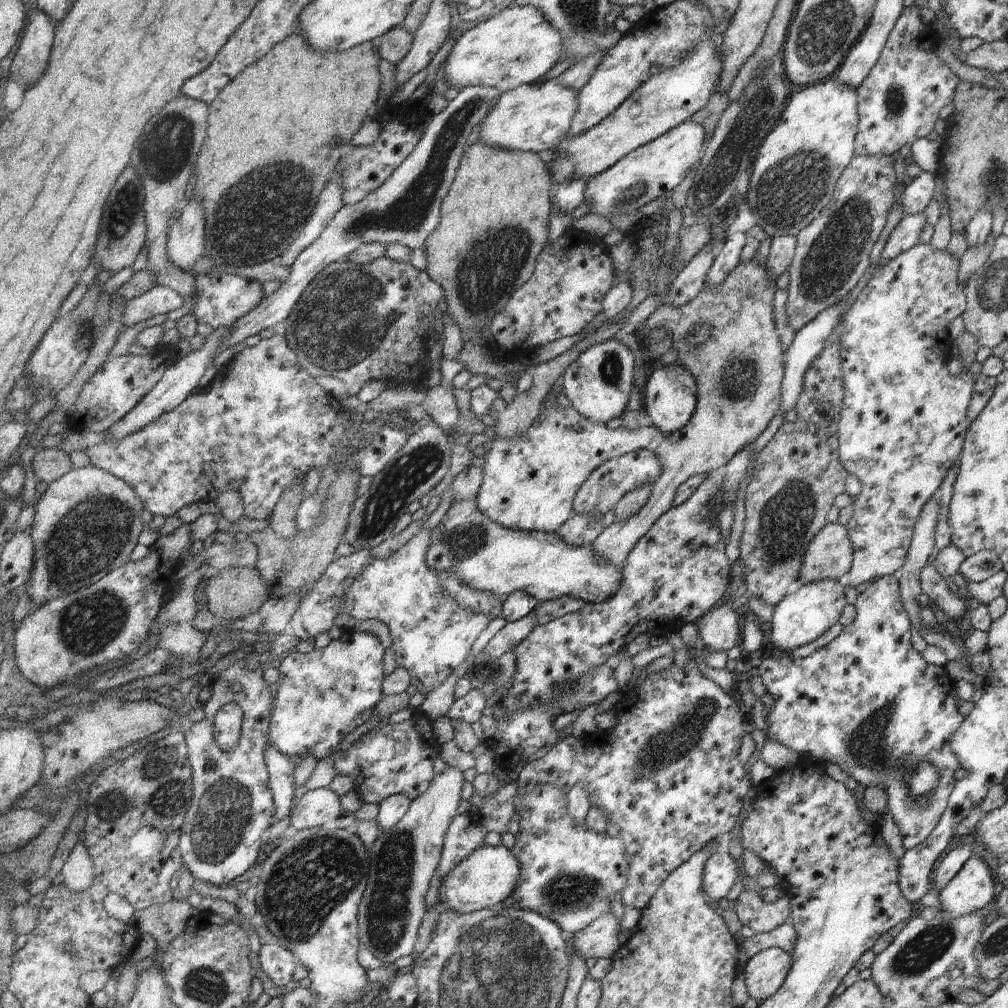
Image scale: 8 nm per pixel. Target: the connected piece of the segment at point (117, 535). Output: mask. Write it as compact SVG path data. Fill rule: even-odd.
M91 464L85 468L72 469L69 474L49 484L37 501L34 523L29 528L35 546L35 563L31 580L24 586L33 609L49 603L49 600L92 586L130 562L131 552L139 544L139 534L143 530L141 514L146 509L145 502L127 481Z

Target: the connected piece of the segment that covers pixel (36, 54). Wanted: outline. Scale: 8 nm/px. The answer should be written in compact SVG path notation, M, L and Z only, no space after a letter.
M39 9L29 15L29 24L10 68L15 82L31 88L45 76L51 62L55 30L55 22L47 12Z

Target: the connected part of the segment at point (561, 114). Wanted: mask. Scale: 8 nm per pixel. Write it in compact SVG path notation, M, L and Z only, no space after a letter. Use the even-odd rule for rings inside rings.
M559 78L545 82L525 84L499 96L500 100L484 119L480 130L480 140L489 146L509 148L509 150L543 152L554 150L568 137L573 118L580 108L580 92L575 88L565 88Z

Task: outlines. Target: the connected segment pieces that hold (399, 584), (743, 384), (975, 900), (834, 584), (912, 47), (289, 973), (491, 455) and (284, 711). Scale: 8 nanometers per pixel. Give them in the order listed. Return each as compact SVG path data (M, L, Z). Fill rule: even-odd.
M433 529L422 530L390 557L376 559L357 576L343 598L346 612L356 620L377 619L385 623L393 636L397 666L407 668L422 691L440 690L467 660L477 638L494 619L461 606L448 593L443 594L439 573L427 564L431 536Z
M753 257L745 262L739 262L721 282L705 286L701 293L683 308L673 306L668 302L655 310L639 328L645 326L653 328L662 326L669 331L677 331L672 338L673 348L677 350L677 364L685 366L696 377L699 385L699 403L693 419L685 428L667 435L665 440L656 448L656 454L660 457L664 468L661 468L661 476L655 480L652 486L652 494L649 501L635 516L628 520L621 520L611 524L593 542L593 548L600 553L605 560L617 567L623 567L629 558L629 554L637 544L651 531L651 528L674 508L677 492L681 486L693 476L706 475L711 470L719 468L729 462L741 448L747 448L753 444L757 436L767 428L775 412L779 410L779 398L781 380L783 379L783 348L779 342L778 330L774 326L773 295L776 286L769 280L765 262L755 261ZM695 326L709 326L709 338L699 348L691 346L687 342L687 333Z
M976 849L953 879L939 891L941 909L951 916L963 916L990 907L995 900L999 886L980 853Z
M824 579L802 585L793 594L785 596L773 608L771 629L765 634L766 642L781 652L790 652L819 638L839 621L846 606L843 590L838 580Z
M913 5L902 8L885 40L885 45L879 52L877 62L856 89L858 120L853 155L888 156L898 152L903 144L912 144L917 138L923 138L933 131L939 110L946 104L952 103L958 78L931 50L938 37L933 27L921 22L917 12L918 8Z
M276 941L263 945L258 953L258 962L265 975L284 992L285 986L293 980L293 974L299 964L293 955L295 954L291 950Z
M542 406L543 420L536 419L531 428L521 438L505 438L496 435L490 443L485 455L473 458L473 462L480 464L484 472L483 484L477 492L477 506L496 524L515 531L559 532L569 518L575 514L575 500L589 476L605 462L634 451L647 448L662 432L653 423L642 425L637 430L618 428L610 430L605 424L595 424L587 420L583 414L572 406L558 411L549 411Z
M346 630L339 639L332 640L331 644L323 650L315 648L308 654L301 654L301 652L296 651L290 656L287 656L287 658L281 660L280 663L277 664L280 671L278 681L279 689L275 697L276 699L274 702L274 711L269 736L269 739L274 744L275 748L277 748L277 750L283 755L291 758L293 758L293 756L299 756L302 759L309 758L309 756L315 756L319 761L331 757L333 752L337 752L341 746L341 742L345 740L345 736L351 734L353 730L357 730L361 724L369 722L371 717L375 714L377 704L383 700L383 690L381 690L381 684L384 684L383 678L385 678L385 672L383 672L383 658L385 658L385 648L377 636L367 632L353 632Z

